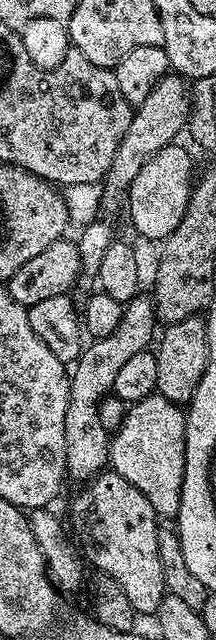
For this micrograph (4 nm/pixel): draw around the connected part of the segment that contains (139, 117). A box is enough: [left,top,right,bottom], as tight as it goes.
[101,73,191,204]

